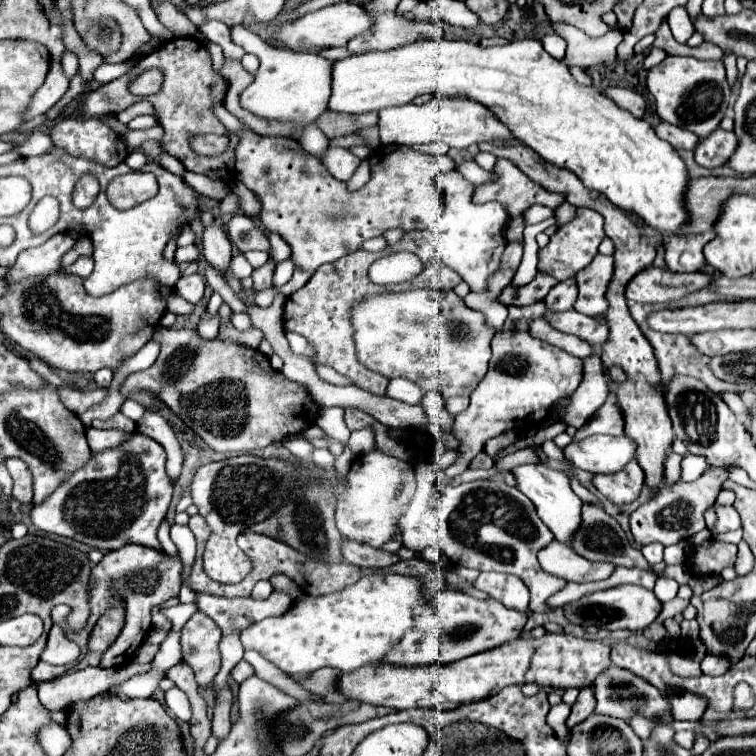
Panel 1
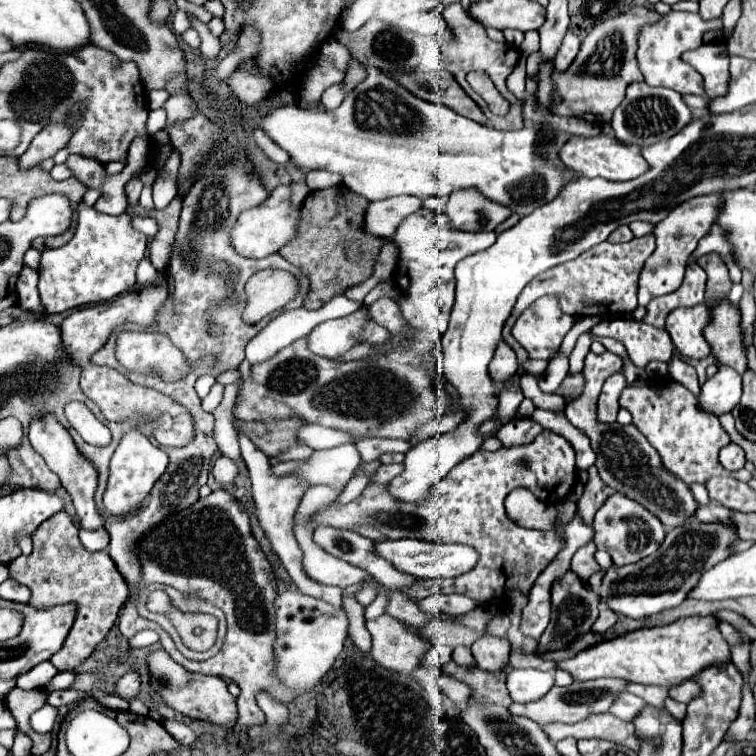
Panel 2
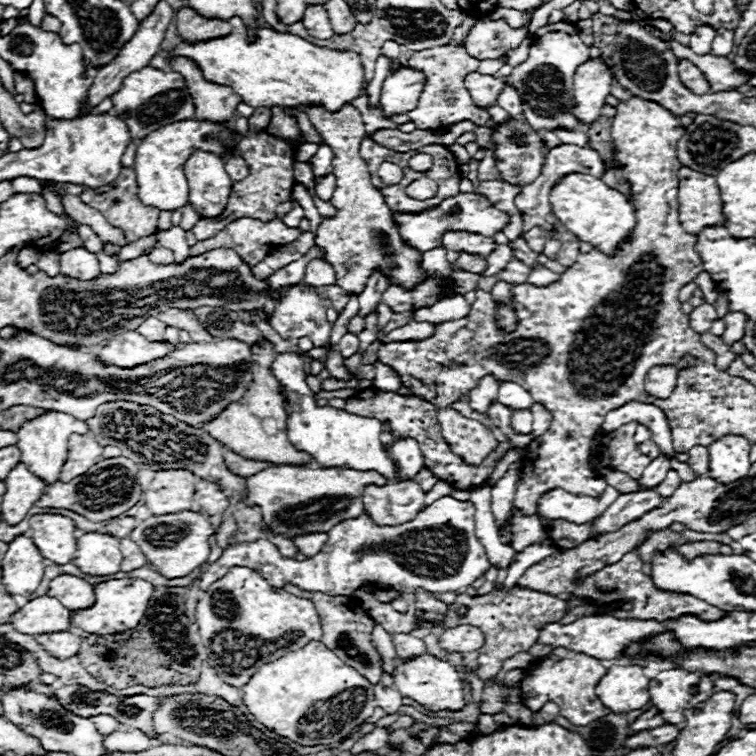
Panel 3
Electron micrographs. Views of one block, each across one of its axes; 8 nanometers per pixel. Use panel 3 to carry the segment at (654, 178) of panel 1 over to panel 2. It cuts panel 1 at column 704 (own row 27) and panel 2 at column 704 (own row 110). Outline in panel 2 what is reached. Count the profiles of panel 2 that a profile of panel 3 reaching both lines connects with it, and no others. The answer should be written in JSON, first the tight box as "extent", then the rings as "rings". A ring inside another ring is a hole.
{"extent":[704,300,746,374],"rings":[[[722,300],[716,308],[712,308],[712,322],[704,330],[706,340],[712,346],[712,354],[720,364],[734,368],[744,374],[746,350],[742,344],[742,328],[740,328],[740,312],[728,300]]]}

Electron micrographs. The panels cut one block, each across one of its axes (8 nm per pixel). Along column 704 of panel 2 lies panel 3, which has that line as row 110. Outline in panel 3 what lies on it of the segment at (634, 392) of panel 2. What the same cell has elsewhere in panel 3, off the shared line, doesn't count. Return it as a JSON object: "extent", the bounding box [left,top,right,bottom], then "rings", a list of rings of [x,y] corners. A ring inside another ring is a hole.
{"extent":[408,44,490,130],"rings":[[[448,44],[448,46],[442,46],[442,48],[434,48],[434,50],[412,52],[410,60],[408,60],[408,68],[424,72],[426,84],[424,84],[424,90],[420,94],[418,106],[412,112],[408,112],[410,120],[420,130],[438,130],[438,128],[446,128],[446,126],[452,126],[452,124],[462,122],[462,120],[470,120],[476,126],[484,126],[490,120],[488,112],[478,108],[472,102],[468,90],[464,88],[464,78],[470,72],[476,72],[478,64],[480,64],[480,60],[468,56],[462,46],[454,46],[454,44]]]}

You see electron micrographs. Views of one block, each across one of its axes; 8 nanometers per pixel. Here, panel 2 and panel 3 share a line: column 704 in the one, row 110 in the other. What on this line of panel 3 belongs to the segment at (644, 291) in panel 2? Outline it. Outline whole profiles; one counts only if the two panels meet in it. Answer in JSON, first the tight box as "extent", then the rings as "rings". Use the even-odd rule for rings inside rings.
{"extent":[168,56,242,120],"rings":[[[174,56],[168,58],[174,72],[180,72],[180,76],[186,82],[186,90],[190,92],[194,106],[196,106],[196,120],[230,120],[238,102],[242,98],[232,92],[232,88],[208,82],[202,76],[202,70],[198,64],[186,56]]]}

